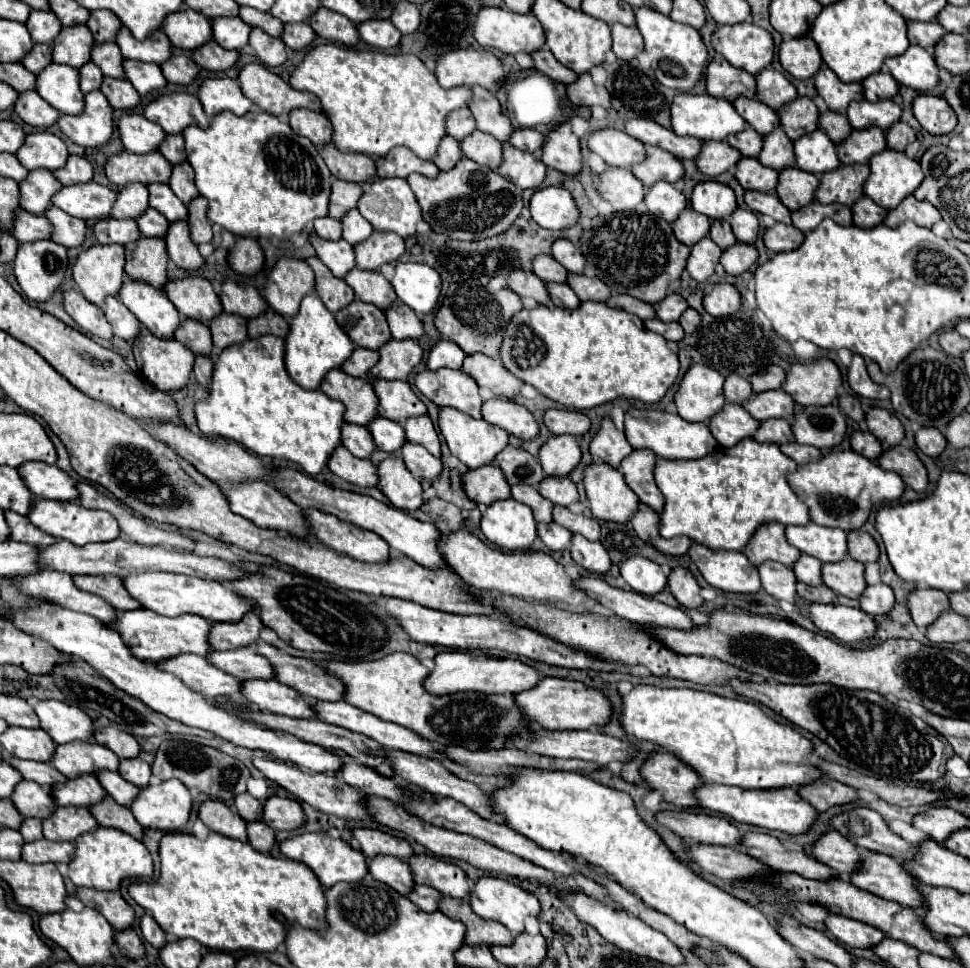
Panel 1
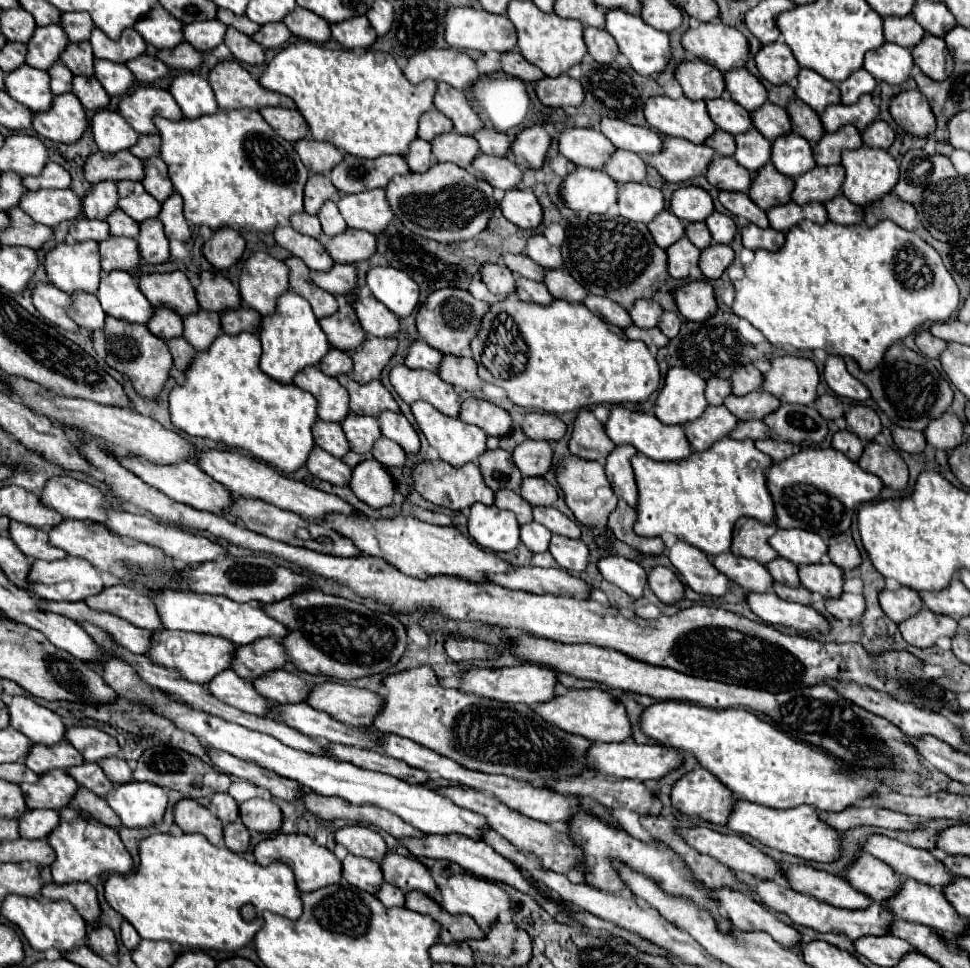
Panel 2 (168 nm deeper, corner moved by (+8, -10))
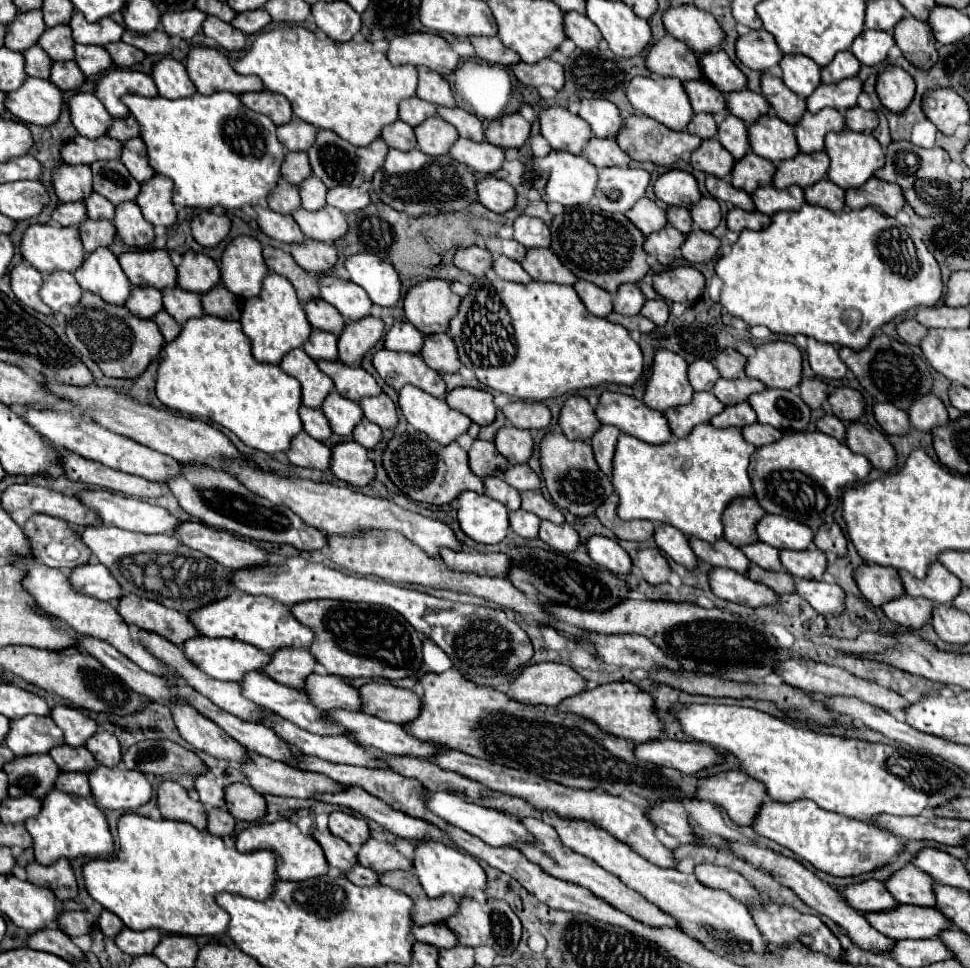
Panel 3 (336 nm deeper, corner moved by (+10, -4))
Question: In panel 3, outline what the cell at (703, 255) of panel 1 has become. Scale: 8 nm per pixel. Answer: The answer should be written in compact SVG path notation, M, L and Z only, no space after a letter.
M666 225L644 239L644 251L656 257L662 265L668 265L674 261L676 251L680 249L682 243L684 243L684 235L678 229L672 229L672 225Z

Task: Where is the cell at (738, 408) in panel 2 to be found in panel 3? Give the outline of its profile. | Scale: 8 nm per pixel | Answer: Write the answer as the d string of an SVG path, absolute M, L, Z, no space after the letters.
M736 377L736 379L718 379L714 383L712 393L724 403L724 405L736 405L736 403L744 403L748 401L748 397L752 393L758 393L766 389L762 385L762 381L750 379L750 377Z

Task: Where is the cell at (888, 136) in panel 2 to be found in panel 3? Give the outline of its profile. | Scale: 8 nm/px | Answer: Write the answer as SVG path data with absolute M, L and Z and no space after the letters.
M852 107L844 115L844 123L852 131L872 133L878 127L878 115L876 115L876 111L864 111L860 107Z

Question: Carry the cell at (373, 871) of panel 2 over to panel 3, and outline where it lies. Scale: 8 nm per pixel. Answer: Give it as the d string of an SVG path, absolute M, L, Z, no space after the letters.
M312 831L312 837L320 843L328 865L340 869L340 871L348 871L352 869L352 865L356 865L356 853L354 849L340 837L334 837L330 831Z

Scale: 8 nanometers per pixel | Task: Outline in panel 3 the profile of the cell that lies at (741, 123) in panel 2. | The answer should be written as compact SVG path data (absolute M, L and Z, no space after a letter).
M692 79L692 81L682 81L690 105L696 113L726 113L724 105L724 95L710 85L706 79Z

